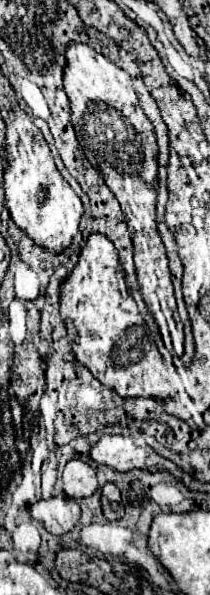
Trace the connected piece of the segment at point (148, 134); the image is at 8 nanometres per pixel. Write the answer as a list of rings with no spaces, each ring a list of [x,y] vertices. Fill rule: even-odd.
[[[69,42],[65,58],[67,64],[63,70],[63,84],[71,102],[71,124],[87,160],[93,168],[97,168],[103,174],[105,184],[119,200],[121,210],[127,218],[127,226],[135,246],[133,258],[143,300],[149,312],[153,314],[165,344],[184,344],[183,324],[176,312],[176,299],[175,294],[173,299],[165,246],[155,226],[157,142],[153,124],[139,106],[131,76],[125,70],[115,66],[111,60],[107,60],[103,54],[95,52],[87,44]],[[170,318],[176,323],[169,324]],[[172,329],[178,330],[178,336],[171,338]]]

